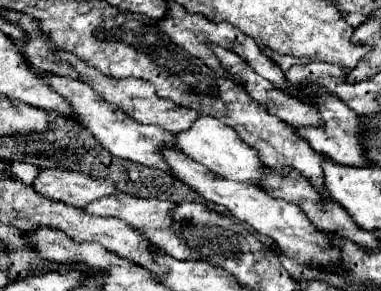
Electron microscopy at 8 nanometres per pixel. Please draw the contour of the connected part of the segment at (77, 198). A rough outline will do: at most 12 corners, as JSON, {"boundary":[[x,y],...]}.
{"boundary":[[40,170],[32,186],[76,208],[118,192],[82,172]]}

